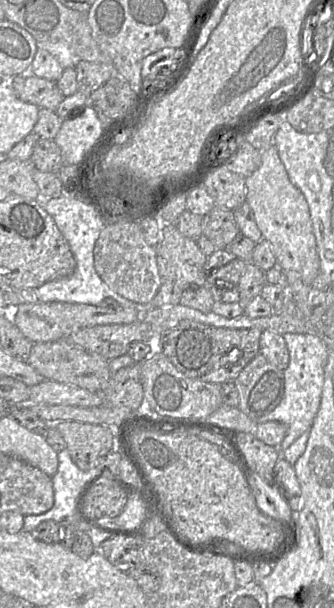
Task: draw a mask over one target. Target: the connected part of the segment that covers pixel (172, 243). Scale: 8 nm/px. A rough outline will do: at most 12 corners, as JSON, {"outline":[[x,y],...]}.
{"outline":[[162,224],[154,248],[163,281],[182,290],[206,285],[196,240]]}

